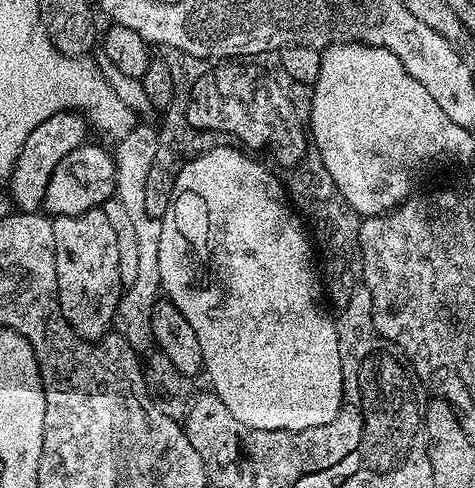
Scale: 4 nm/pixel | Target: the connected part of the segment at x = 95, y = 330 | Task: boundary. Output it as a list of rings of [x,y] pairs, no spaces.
[[[94,207],[79,215],[60,215],[53,220],[54,256],[56,257],[56,277],[58,304],[68,325],[81,339],[97,341],[111,334],[116,317],[116,305],[124,290],[120,281],[120,256],[116,250],[116,233],[112,221],[104,217],[101,207]]]

